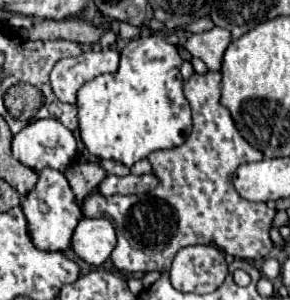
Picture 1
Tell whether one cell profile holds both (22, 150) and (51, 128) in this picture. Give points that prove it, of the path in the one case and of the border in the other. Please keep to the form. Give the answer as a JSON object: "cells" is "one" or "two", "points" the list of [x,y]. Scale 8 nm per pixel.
{"cells":"one","points":[[50,128]]}

